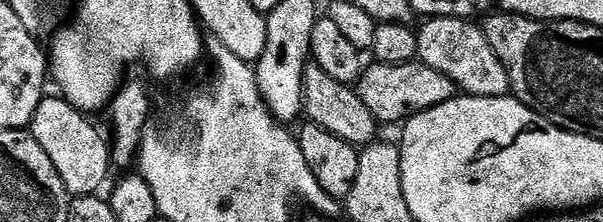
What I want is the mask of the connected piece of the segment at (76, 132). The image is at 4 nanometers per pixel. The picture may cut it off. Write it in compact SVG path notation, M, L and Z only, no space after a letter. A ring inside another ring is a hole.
M46 95L42 97L39 107L33 116L31 132L33 138L39 143L39 147L47 153L47 159L55 167L59 179L63 183L66 194L70 198L92 197L102 192L105 180L109 177L111 170L111 158L109 156L110 142L101 138L101 133L92 125L90 118L80 110L68 105L64 98L59 95Z

